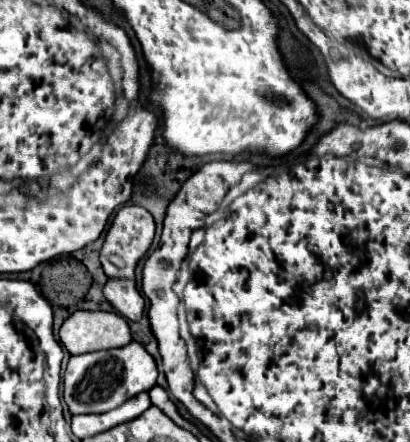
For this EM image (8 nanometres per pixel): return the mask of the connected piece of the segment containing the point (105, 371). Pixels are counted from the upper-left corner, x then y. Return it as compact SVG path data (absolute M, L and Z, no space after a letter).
M134 340L122 348L70 356L64 372L64 400L72 414L102 414L118 408L128 398L150 390L156 384L156 378L158 368L154 358Z

